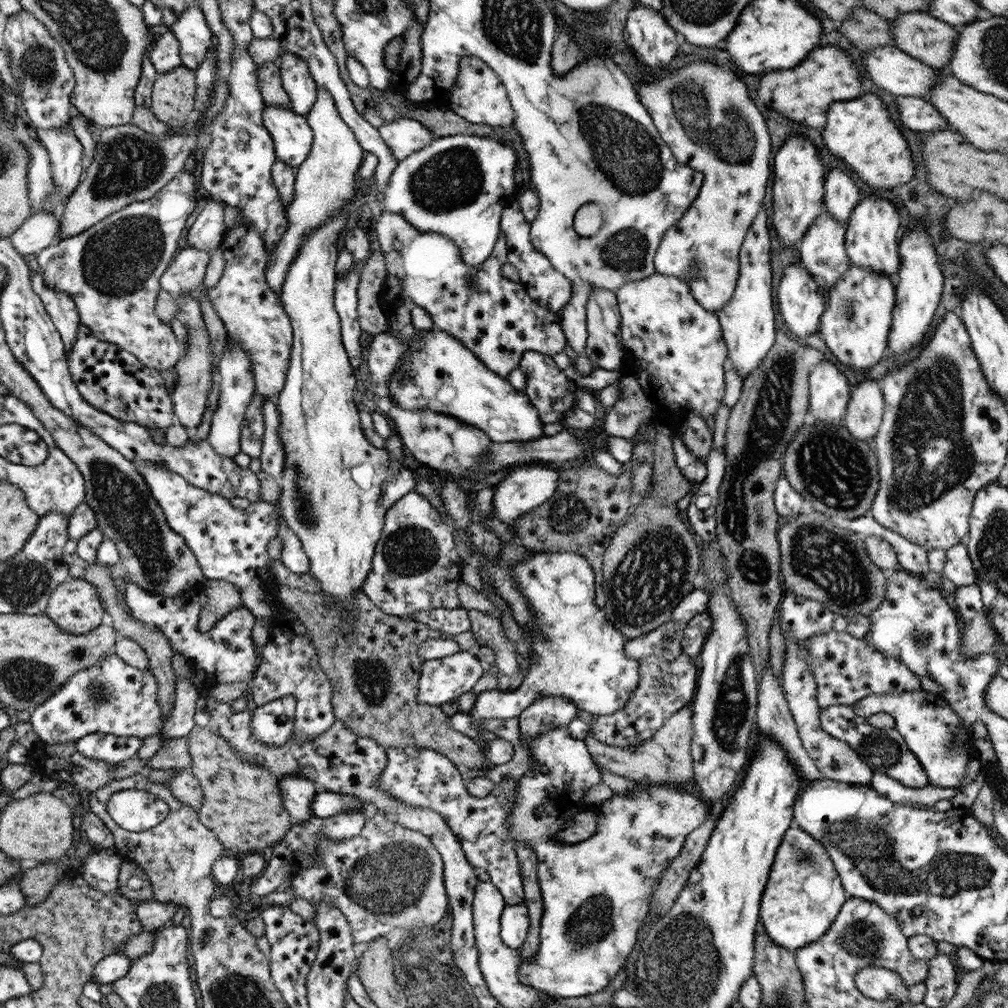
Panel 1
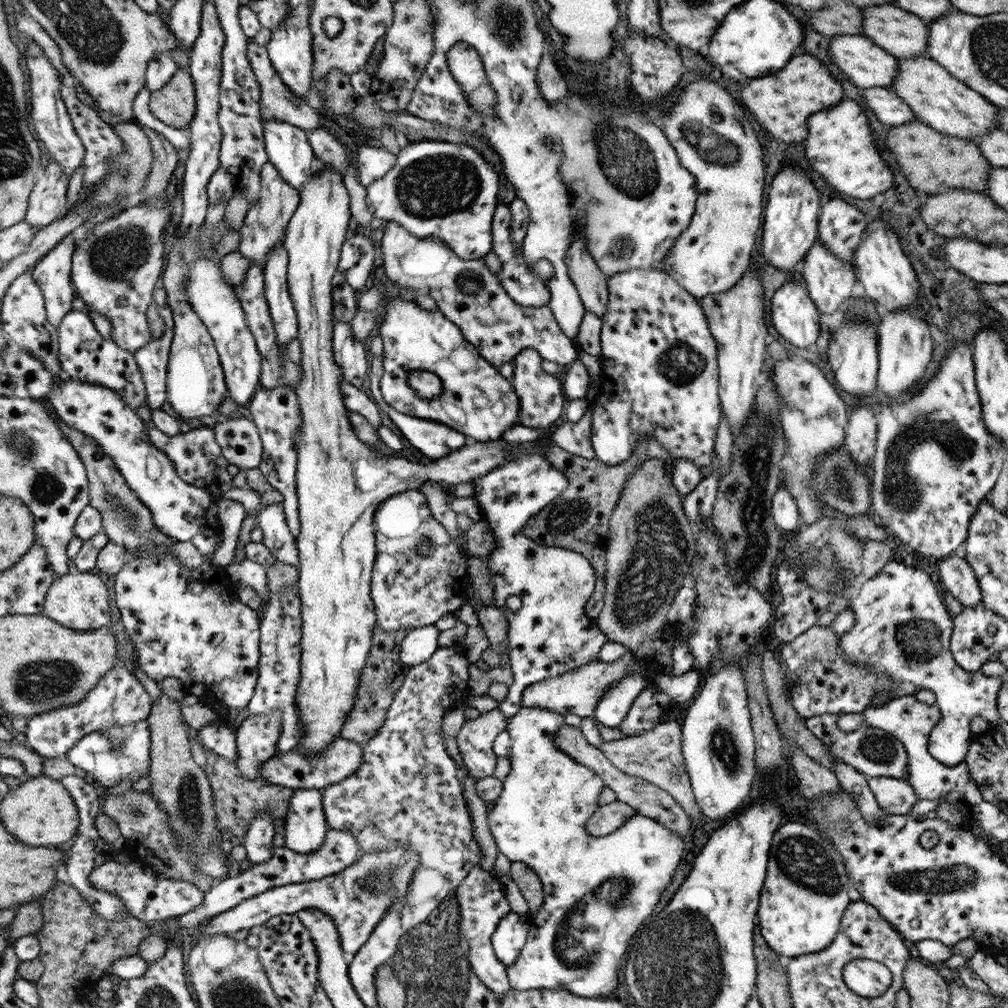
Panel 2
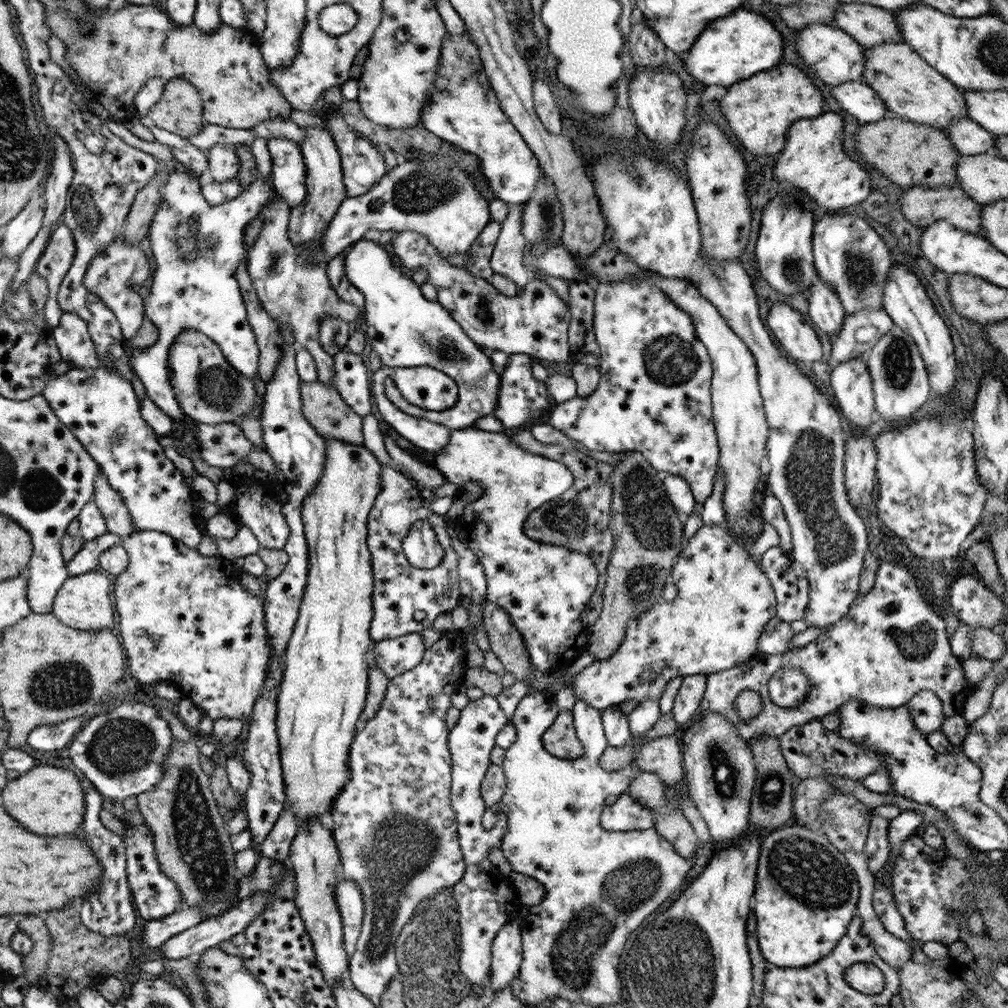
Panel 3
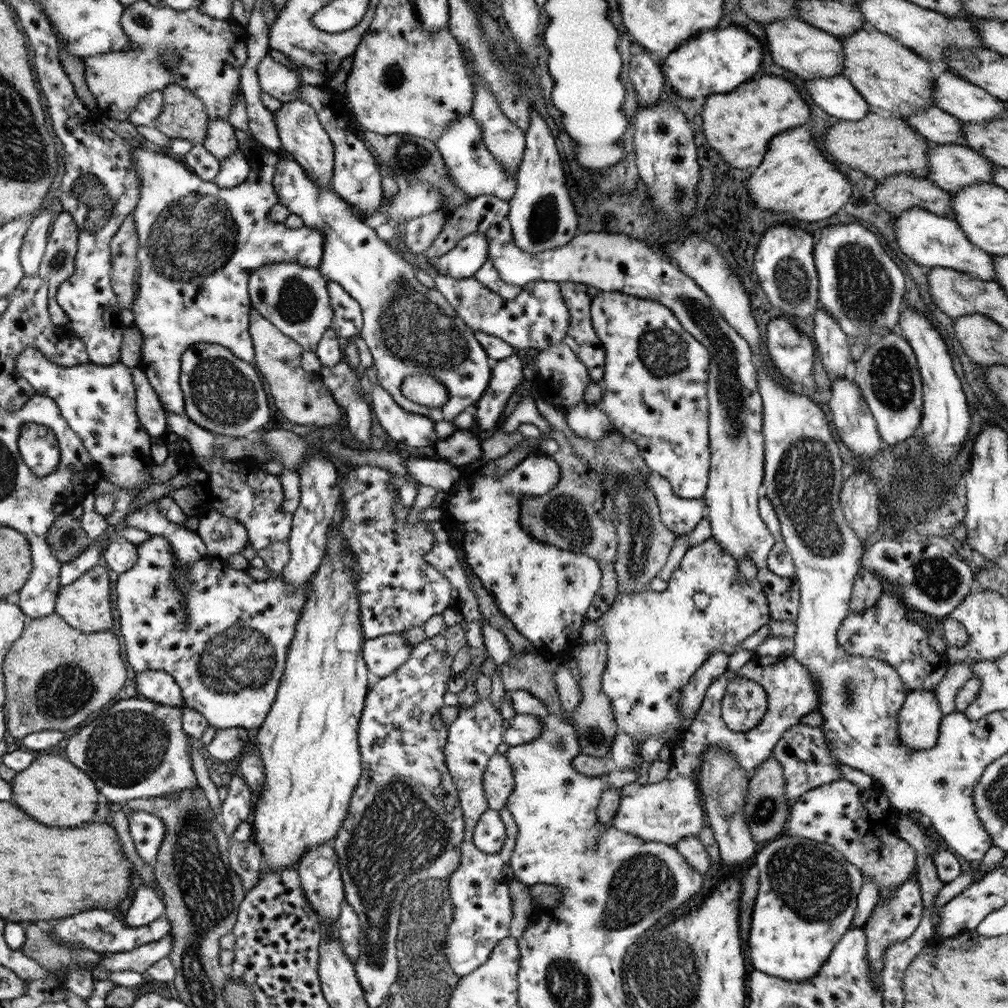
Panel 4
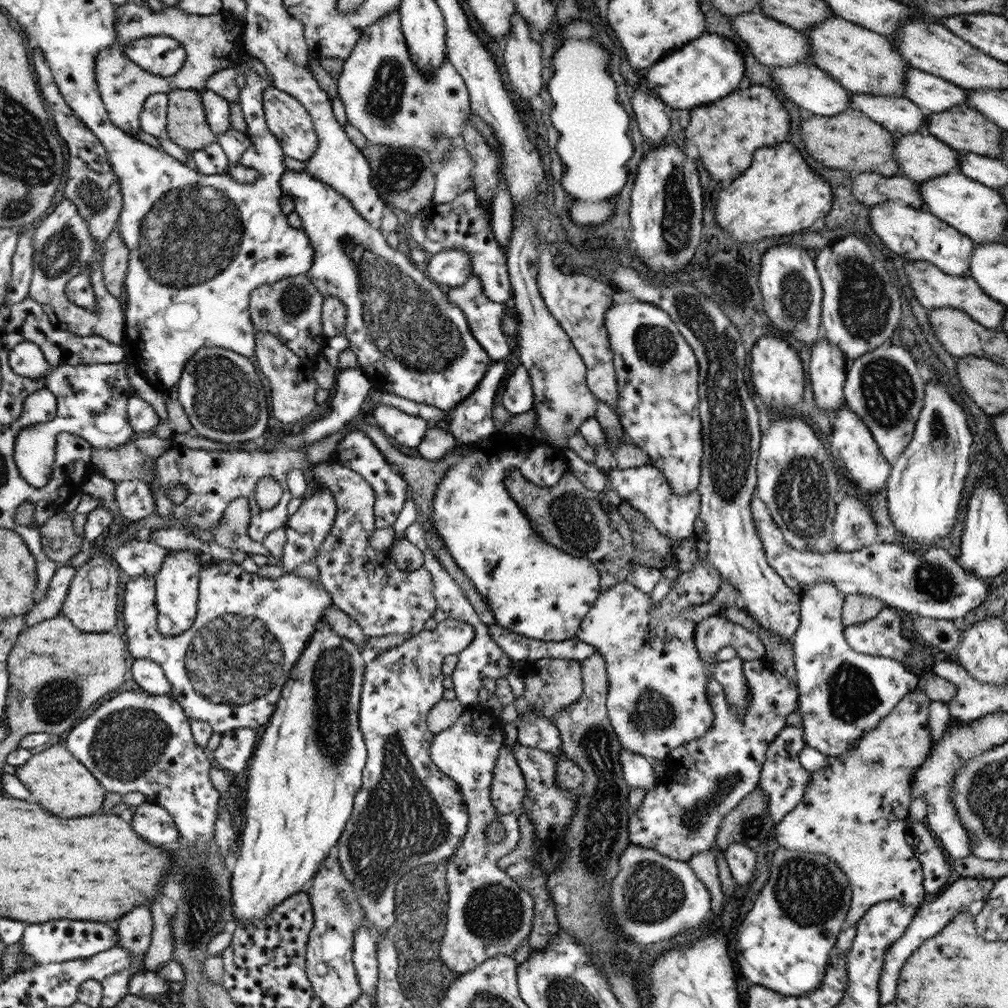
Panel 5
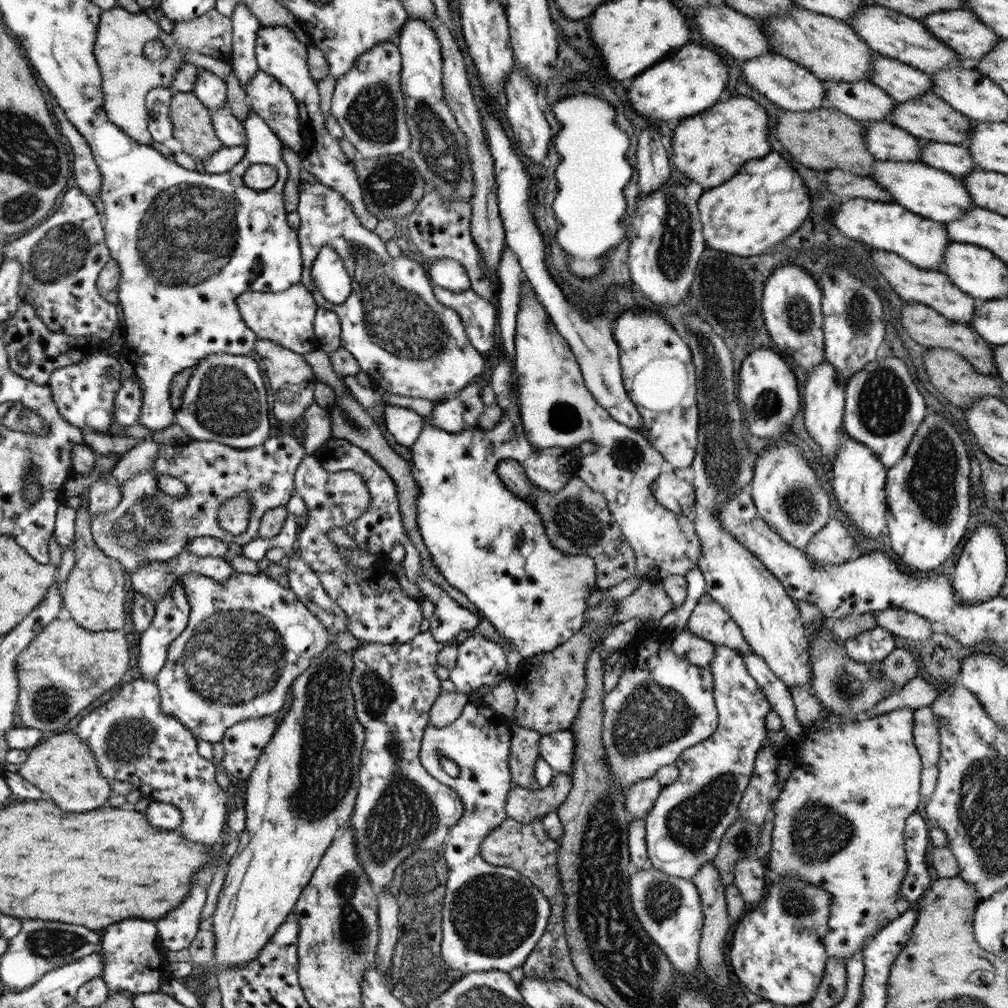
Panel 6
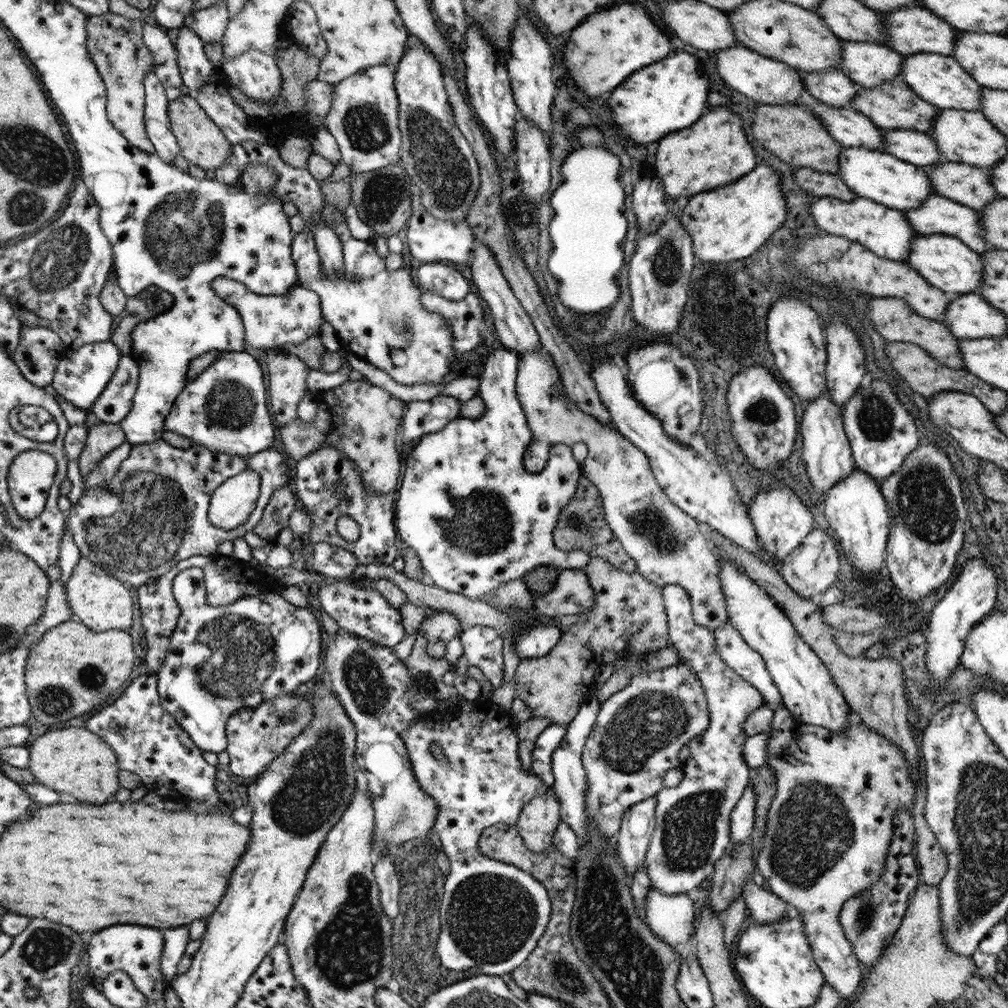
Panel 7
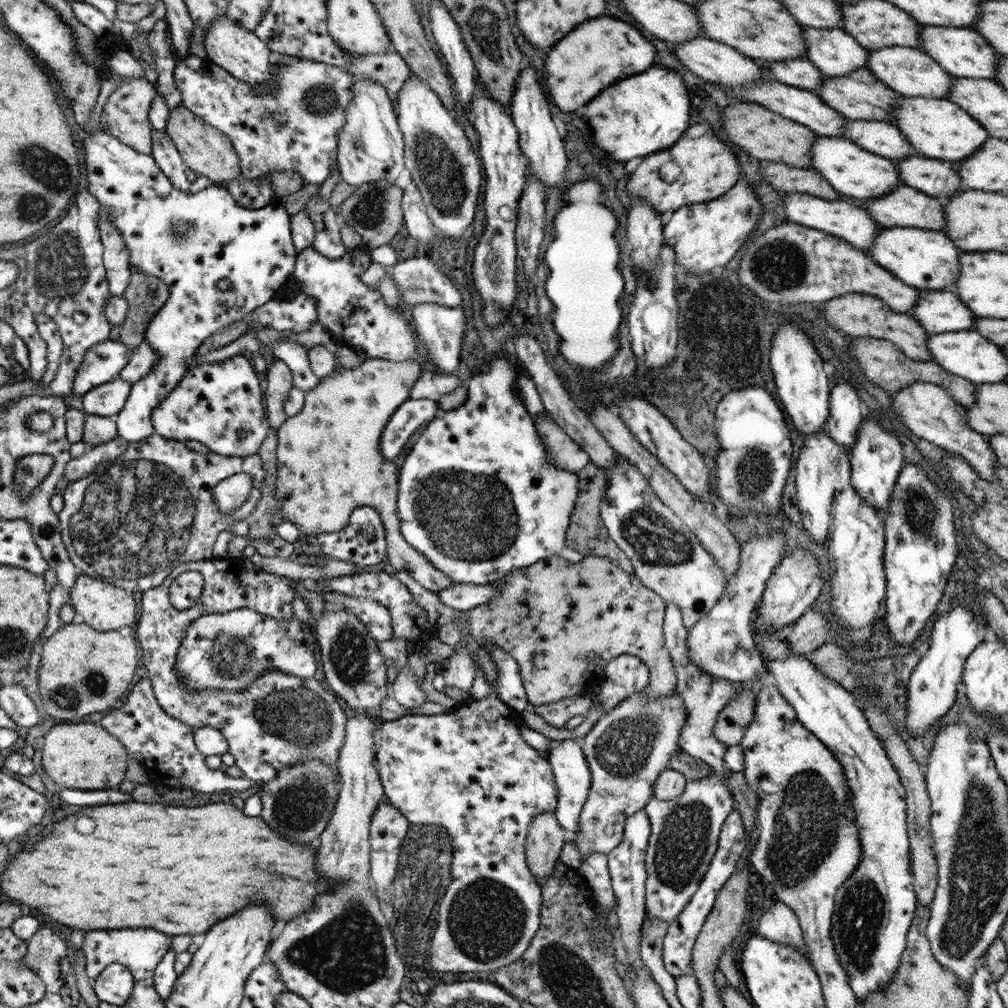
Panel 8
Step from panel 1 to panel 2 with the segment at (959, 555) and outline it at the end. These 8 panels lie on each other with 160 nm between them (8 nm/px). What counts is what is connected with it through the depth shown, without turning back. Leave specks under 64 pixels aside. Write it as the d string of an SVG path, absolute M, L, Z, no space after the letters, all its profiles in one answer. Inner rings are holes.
M952 554L939 562L940 580L947 592L962 603L963 608L983 604L979 583L965 558Z

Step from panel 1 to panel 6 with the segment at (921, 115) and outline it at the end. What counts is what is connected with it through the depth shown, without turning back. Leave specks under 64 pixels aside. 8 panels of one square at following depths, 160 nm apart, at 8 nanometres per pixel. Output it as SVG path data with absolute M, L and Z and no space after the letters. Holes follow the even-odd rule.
M774 52L743 61L746 82L759 90L778 107L792 112L812 111L825 106L825 86L815 74L782 55Z

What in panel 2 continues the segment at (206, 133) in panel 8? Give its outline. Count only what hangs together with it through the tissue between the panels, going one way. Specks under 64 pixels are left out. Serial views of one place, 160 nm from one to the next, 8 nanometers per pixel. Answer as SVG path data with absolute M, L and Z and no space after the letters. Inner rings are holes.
M179 68L160 90L151 94L149 108L152 115L172 128L187 131L193 123L192 114L197 112L192 79L190 70Z

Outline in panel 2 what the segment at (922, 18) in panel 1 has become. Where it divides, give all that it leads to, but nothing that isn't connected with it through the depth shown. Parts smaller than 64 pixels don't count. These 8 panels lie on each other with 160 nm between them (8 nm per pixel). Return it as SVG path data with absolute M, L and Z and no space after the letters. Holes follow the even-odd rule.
M893 5L872 6L860 10L863 15L864 37L874 42L878 48L887 50L897 58L914 58L926 55L928 45L928 23L919 16L910 14Z

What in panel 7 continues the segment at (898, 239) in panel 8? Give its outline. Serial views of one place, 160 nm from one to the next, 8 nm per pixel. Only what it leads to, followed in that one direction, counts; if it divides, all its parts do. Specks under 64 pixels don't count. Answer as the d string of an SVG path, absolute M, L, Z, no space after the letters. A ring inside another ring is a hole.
M944 234L919 235L912 241L909 257L904 262L917 270L932 286L952 297L978 292L983 279L983 262L980 254L971 250L959 238Z

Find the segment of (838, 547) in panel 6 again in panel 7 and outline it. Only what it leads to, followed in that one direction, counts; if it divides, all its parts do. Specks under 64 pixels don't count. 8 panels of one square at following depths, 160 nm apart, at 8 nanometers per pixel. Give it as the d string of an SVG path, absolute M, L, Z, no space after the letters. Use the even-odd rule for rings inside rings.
M812 529L802 544L795 548L788 556L785 556L780 565L779 573L782 580L802 598L811 600L815 594L823 594L834 584L840 572L840 560L843 558L837 542L829 536L823 529Z

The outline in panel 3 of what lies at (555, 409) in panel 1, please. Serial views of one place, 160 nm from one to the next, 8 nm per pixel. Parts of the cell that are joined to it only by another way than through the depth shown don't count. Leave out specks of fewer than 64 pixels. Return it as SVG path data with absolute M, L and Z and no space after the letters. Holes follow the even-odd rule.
M511 354L503 373L500 374L499 399L494 416L506 428L518 428L530 424L538 418L546 418L554 407L554 400L550 398L545 381L534 378L532 372L532 356L527 354Z

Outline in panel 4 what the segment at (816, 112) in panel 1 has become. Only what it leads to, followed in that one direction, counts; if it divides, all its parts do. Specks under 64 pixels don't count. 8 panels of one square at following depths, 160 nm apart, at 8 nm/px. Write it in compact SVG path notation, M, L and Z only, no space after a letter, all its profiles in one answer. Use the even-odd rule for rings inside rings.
M764 74L758 80L743 82L736 90L724 94L712 93L703 105L702 116L703 129L706 140L711 148L720 154L728 164L734 168L752 170L760 166L770 141L780 133L786 133L794 127L808 123L810 118L810 106L804 101L800 92L792 82L788 82L782 76Z

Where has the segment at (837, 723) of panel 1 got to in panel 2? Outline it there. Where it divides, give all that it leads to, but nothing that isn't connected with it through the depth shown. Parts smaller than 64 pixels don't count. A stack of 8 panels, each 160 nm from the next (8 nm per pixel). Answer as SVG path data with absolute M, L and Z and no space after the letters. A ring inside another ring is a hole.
M826 713L813 716L805 719L804 724L816 738L819 738L825 744L834 756L841 758L846 764L852 765L867 778L888 776L890 778L906 779L908 777L908 753L902 741L890 732L873 731L866 726L852 732L844 732L836 726L839 715Z

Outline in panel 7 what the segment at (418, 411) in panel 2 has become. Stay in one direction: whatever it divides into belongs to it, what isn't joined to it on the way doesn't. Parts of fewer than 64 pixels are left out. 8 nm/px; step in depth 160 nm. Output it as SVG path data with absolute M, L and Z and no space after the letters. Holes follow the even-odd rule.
M330 203L321 210L321 220L340 239L343 246L344 273L336 279L325 276L325 264L316 247L313 227L304 227L293 238L292 255L297 264L297 284L317 291L321 297L324 321L333 324L342 348L373 364L398 384L442 382L459 357L447 320L430 312L420 302L420 287L412 280L408 267L388 272L373 240L352 237L344 213Z

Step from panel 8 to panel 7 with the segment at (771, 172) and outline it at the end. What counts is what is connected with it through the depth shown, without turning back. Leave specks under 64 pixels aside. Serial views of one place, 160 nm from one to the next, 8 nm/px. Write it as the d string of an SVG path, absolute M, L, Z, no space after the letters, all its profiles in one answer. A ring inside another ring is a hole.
M795 168L794 182L814 197L834 197L850 202L858 196L837 173L825 173L811 168Z

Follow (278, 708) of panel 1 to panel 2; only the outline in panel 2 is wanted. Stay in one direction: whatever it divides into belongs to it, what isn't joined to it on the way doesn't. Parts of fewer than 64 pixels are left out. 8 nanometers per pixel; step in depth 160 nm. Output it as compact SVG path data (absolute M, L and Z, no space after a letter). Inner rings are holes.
M274 709L263 715L246 717L234 734L238 758L234 760L242 779L260 776L259 766L275 756L282 731L282 710Z

